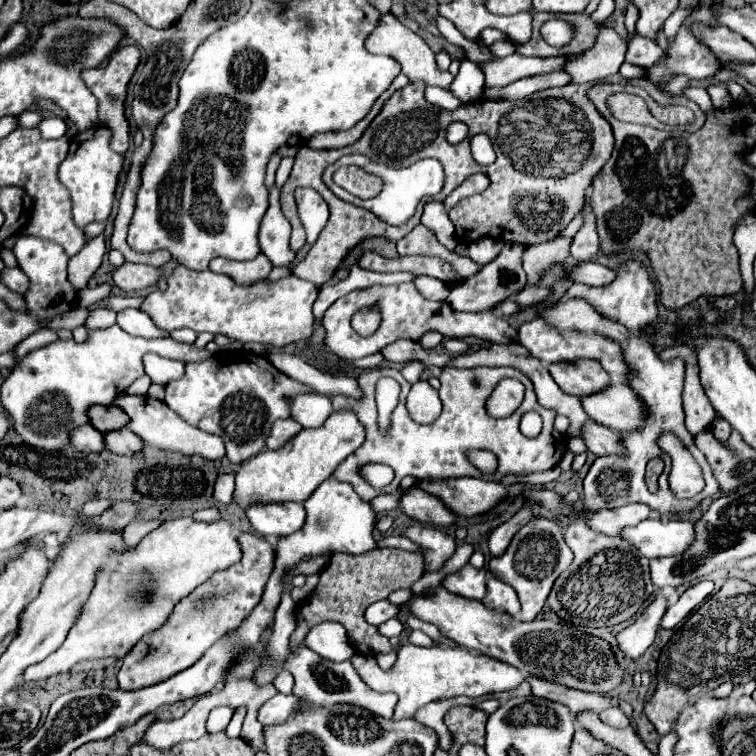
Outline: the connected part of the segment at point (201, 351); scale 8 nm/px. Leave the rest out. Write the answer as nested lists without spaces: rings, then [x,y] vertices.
[[[115,324],[105,330],[93,330],[91,340],[83,344],[75,340],[55,340],[43,348],[31,350],[17,362],[1,386],[3,408],[11,416],[19,436],[37,438],[39,448],[45,450],[65,448],[69,430],[87,422],[85,410],[89,406],[111,404],[117,394],[125,392],[129,384],[143,376],[141,358],[147,352],[161,352],[161,356],[181,362],[199,362],[213,356],[207,348],[179,344],[171,338],[137,338]]]

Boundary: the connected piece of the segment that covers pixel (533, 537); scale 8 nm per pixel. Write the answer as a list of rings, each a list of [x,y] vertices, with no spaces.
[[[535,516],[527,522],[527,526],[519,528],[519,532],[513,536],[507,552],[501,558],[489,560],[489,570],[495,578],[513,586],[515,592],[519,594],[521,612],[519,612],[517,620],[535,620],[549,598],[555,578],[569,568],[571,560],[573,560],[573,552],[567,546],[559,524],[549,518]]]

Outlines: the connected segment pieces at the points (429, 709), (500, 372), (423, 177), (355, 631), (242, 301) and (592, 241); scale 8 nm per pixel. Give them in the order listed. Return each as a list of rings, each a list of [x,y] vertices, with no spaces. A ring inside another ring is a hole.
[[[455,696],[455,698],[447,698],[447,700],[435,700],[425,704],[423,708],[419,708],[415,712],[415,720],[421,720],[421,724],[431,726],[431,730],[435,730],[435,734],[439,736],[439,747],[443,750],[449,750],[453,744],[453,739],[448,728],[443,722],[444,715],[451,706],[459,706],[459,704],[477,704],[477,698],[465,698],[465,696]]]
[[[375,368],[369,370],[365,374],[359,376],[359,386],[363,390],[363,398],[351,400],[347,396],[333,396],[333,408],[337,410],[353,410],[357,414],[359,421],[365,426],[365,441],[361,448],[357,448],[351,456],[347,456],[335,470],[335,478],[337,480],[345,480],[353,486],[353,490],[359,494],[361,500],[371,500],[379,494],[391,494],[399,488],[401,478],[405,476],[413,476],[417,480],[423,478],[459,478],[459,476],[473,476],[473,478],[487,478],[493,482],[501,482],[501,478],[513,474],[513,476],[525,476],[525,474],[533,474],[533,472],[543,472],[549,470],[553,466],[559,464],[561,456],[565,454],[565,434],[559,434],[553,430],[553,420],[555,420],[555,412],[549,408],[543,408],[537,404],[531,380],[515,370],[515,368],[471,368],[471,370],[455,370],[455,368],[443,368],[443,374],[439,376],[441,380],[441,388],[439,388],[439,398],[443,402],[443,412],[441,416],[433,422],[433,424],[415,424],[407,410],[405,410],[405,398],[409,392],[409,384],[407,380],[401,376],[399,370],[395,368]],[[389,376],[393,380],[397,380],[401,384],[401,394],[399,394],[399,404],[391,416],[391,432],[389,436],[383,436],[377,428],[377,404],[375,404],[375,384],[379,378]],[[501,378],[515,378],[519,382],[525,384],[525,402],[515,410],[513,416],[503,418],[503,420],[495,420],[489,418],[489,414],[485,412],[485,400],[487,396],[493,392],[493,388],[497,386],[497,382]],[[525,412],[537,412],[543,418],[543,430],[537,438],[527,438],[521,434],[519,430],[519,422],[521,416]],[[473,448],[483,448],[483,450],[491,450],[493,454],[497,454],[499,458],[499,468],[495,474],[487,476],[481,474],[477,468],[473,468],[467,458],[465,452],[473,450]],[[368,463],[387,464],[395,470],[395,478],[389,486],[385,488],[375,488],[371,486],[363,476],[361,476],[361,468]]]
[[[353,154],[353,156],[343,156],[343,158],[337,160],[335,164],[327,166],[325,172],[323,172],[323,182],[329,186],[329,190],[331,190],[335,196],[339,196],[341,200],[345,200],[345,202],[349,202],[349,204],[355,204],[355,206],[361,206],[361,208],[365,208],[365,210],[371,210],[373,214],[377,214],[379,218],[383,218],[383,220],[389,222],[389,224],[405,224],[405,222],[415,214],[415,208],[417,208],[417,204],[419,204],[421,200],[431,198],[431,196],[435,196],[435,194],[439,194],[439,192],[443,190],[443,180],[445,180],[443,166],[441,166],[439,160],[435,160],[435,158],[425,158],[425,160],[415,162],[415,164],[409,166],[409,168],[397,168],[397,170],[393,170],[393,168],[387,168],[387,166],[381,166],[381,164],[371,162],[367,156]],[[341,166],[359,166],[359,168],[363,168],[363,170],[367,170],[367,172],[375,172],[375,176],[379,176],[379,178],[383,180],[383,190],[381,190],[375,198],[371,198],[371,200],[361,200],[361,198],[349,194],[347,190],[343,190],[341,186],[337,186],[337,184],[333,182],[333,174],[335,174],[335,170],[341,168]]]
[[[375,548],[367,554],[333,554],[327,568],[321,572],[321,580],[311,596],[299,604],[297,608],[297,630],[291,636],[291,648],[295,648],[313,624],[333,620],[347,628],[349,640],[361,654],[375,656],[381,652],[389,652],[391,644],[383,638],[375,626],[369,626],[363,618],[367,606],[377,600],[387,598],[393,590],[411,588],[423,576],[423,556],[419,552],[407,552],[397,548]]]
[[[179,266],[173,276],[167,282],[167,290],[155,290],[147,294],[139,306],[139,310],[147,312],[149,318],[155,322],[157,328],[161,330],[177,330],[177,328],[191,328],[197,334],[199,332],[211,332],[211,334],[223,334],[231,340],[239,340],[243,344],[249,342],[259,342],[263,346],[273,346],[273,348],[285,348],[289,344],[295,344],[299,340],[307,340],[313,332],[313,302],[317,298],[319,288],[307,280],[301,280],[297,276],[287,276],[277,282],[269,280],[259,280],[255,284],[235,284],[231,276],[227,274],[215,274],[211,270],[195,272],[185,266]]]
[[[589,196],[581,208],[581,216],[583,216],[583,226],[573,236],[571,256],[575,258],[575,262],[589,262],[599,250],[599,236],[595,230],[595,214],[593,214]]]

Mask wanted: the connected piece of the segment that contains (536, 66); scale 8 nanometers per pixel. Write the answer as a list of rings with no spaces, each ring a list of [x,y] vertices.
[[[513,52],[507,58],[499,58],[487,64],[481,64],[481,70],[485,72],[485,86],[507,86],[519,78],[535,76],[535,74],[547,74],[553,70],[561,70],[567,58],[527,58],[519,52]]]

